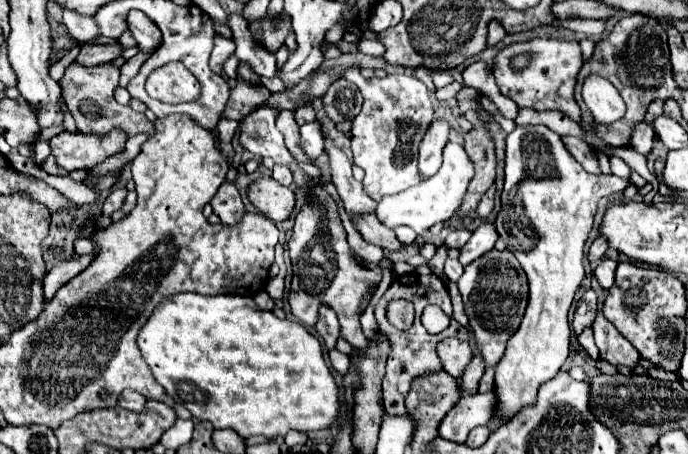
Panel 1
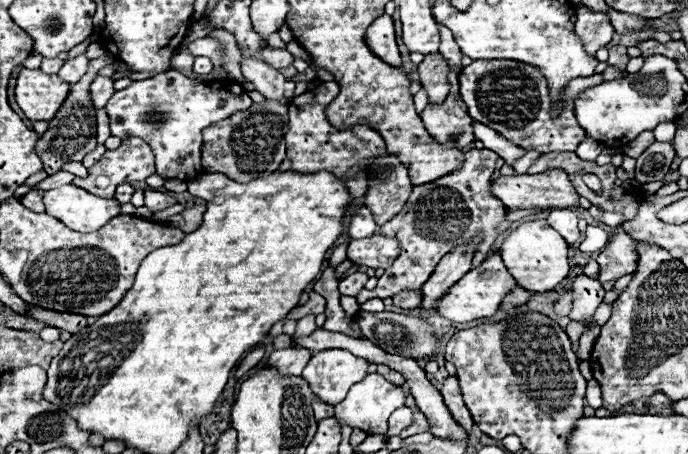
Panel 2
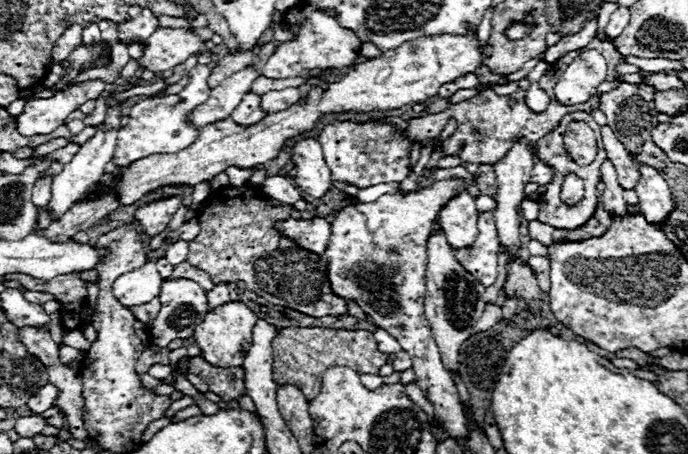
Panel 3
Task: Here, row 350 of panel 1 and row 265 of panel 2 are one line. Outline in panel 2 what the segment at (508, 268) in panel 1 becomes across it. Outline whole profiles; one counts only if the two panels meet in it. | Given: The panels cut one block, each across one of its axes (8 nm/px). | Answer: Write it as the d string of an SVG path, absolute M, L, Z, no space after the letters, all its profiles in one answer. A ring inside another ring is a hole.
M494 252L492 256L486 258L486 262L482 262L480 266L472 268L462 280L458 280L454 284L454 288L450 288L436 304L436 312L452 322L472 322L472 320L478 320L478 318L488 318L492 316L502 298L506 296L506 292L510 292L510 288L514 288L516 282L514 278L508 274L506 266L502 264L502 258L500 258L500 252Z

